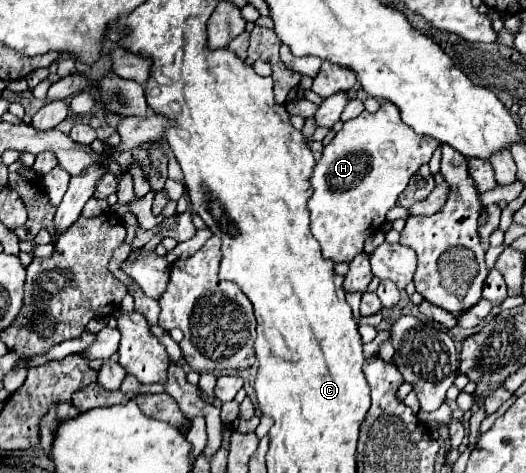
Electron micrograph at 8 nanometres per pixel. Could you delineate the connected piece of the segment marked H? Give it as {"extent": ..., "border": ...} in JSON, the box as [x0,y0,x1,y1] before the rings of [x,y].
{"extent":[308,102,440,262],"border":[[[382,102],[380,110],[374,114],[364,110],[360,116],[346,120],[344,128],[336,132],[328,146],[324,146],[322,158],[316,162],[310,178],[310,184],[314,188],[314,194],[308,200],[312,220],[310,230],[312,236],[320,242],[324,258],[330,258],[334,262],[350,262],[356,254],[360,254],[364,250],[366,238],[384,224],[388,210],[394,208],[398,194],[406,190],[412,174],[422,164],[430,162],[430,156],[438,146],[440,144],[434,138],[416,134],[410,126],[404,126],[400,112],[396,110],[396,106],[392,106],[392,102]]]}

